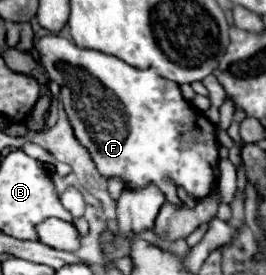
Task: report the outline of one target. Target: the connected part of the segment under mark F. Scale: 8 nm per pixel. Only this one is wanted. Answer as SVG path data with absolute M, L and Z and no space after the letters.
M60 35L34 37L34 49L38 51L38 59L40 59L42 67L46 69L50 81L56 81L60 87L70 87L70 89L62 89L62 91L60 91L60 101L62 101L62 105L64 105L64 109L66 109L66 113L68 113L68 119L70 119L70 123L72 123L72 127L74 127L74 135L76 135L78 141L90 151L90 155L92 155L92 159L94 159L94 163L96 163L96 169L98 169L102 175L106 175L106 177L122 177L124 183L126 183L126 187L144 187L144 185L148 185L148 183L156 183L156 185L164 191L166 199L168 199L170 203L176 203L176 205L180 203L180 199L178 199L178 195L176 195L176 187L184 187L184 191L186 191L190 197L194 197L194 199L206 197L206 195L210 193L210 189L214 187L214 183L216 183L216 179L218 179L216 129L214 129L214 125L204 117L202 111L194 109L188 101L184 101L184 97L180 95L178 83L160 77L154 69L136 69L136 67L124 63L122 59L118 59L118 57L114 57L114 55L106 55L106 53L100 53L100 51L92 51L92 49L82 49L82 47L78 47L74 41L68 41L68 39L60 37Z

